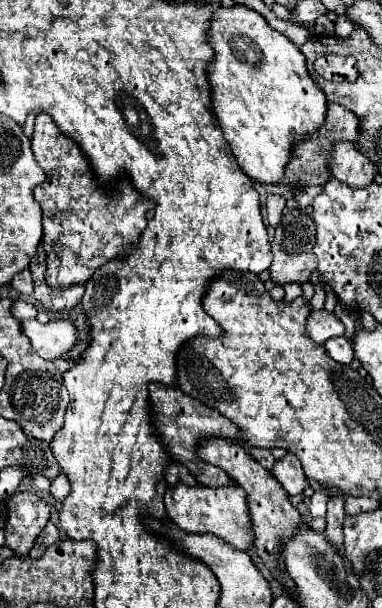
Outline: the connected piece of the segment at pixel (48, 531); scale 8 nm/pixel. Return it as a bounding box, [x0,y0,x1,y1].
[29,522,59,560]

